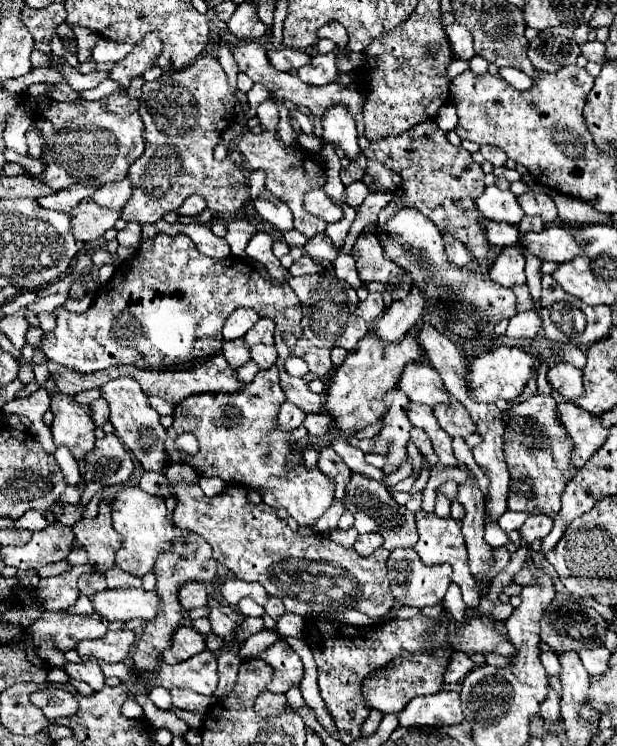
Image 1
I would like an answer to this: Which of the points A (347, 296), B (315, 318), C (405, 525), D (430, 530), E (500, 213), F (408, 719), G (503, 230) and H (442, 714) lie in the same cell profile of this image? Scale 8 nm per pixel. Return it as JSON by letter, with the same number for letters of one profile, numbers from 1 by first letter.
{"A":1,"B":1,"C":2,"D":3,"E":4,"F":5,"G":6,"H":5}

